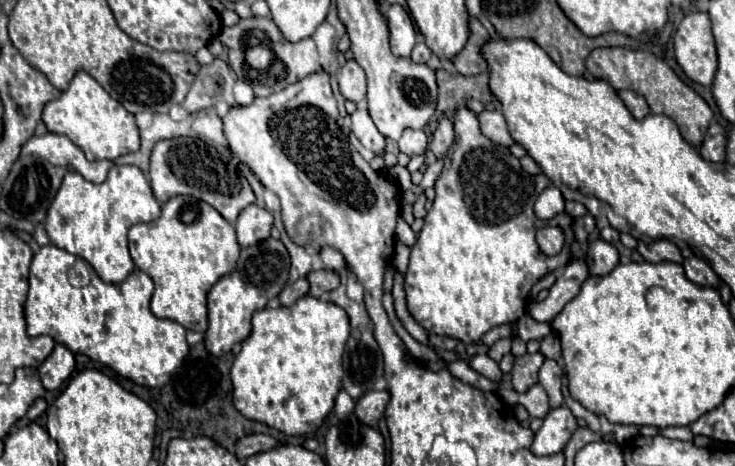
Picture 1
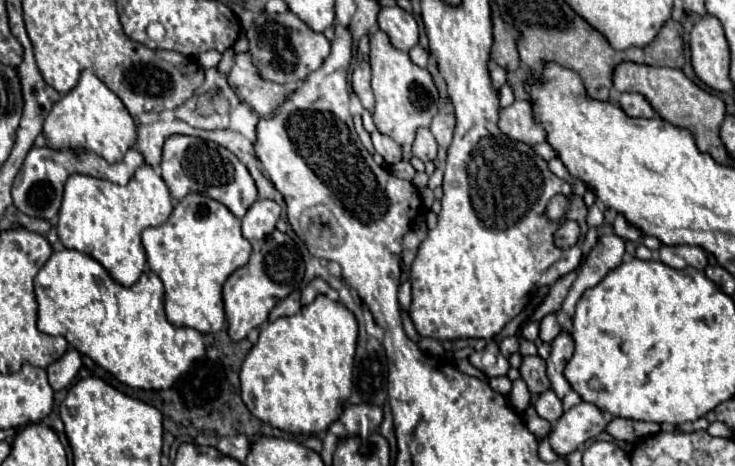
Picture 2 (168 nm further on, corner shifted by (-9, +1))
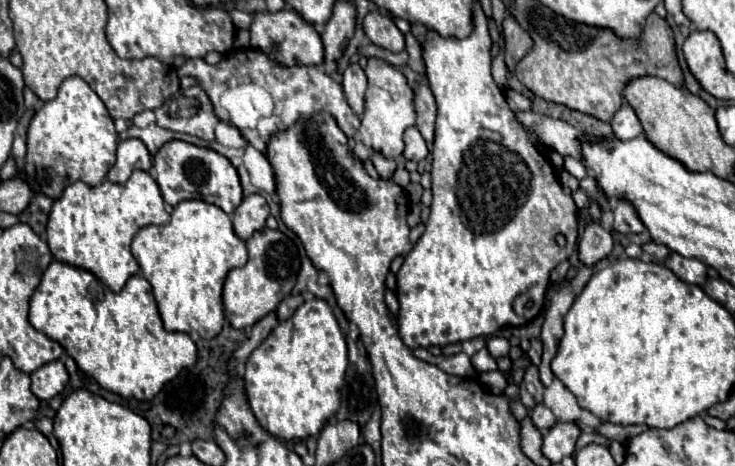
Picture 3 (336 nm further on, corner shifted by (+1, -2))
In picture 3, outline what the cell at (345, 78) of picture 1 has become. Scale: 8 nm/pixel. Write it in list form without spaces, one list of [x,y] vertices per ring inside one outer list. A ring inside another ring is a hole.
[[[350,64],[342,74],[344,96],[356,116],[364,112],[364,94],[366,94],[366,74],[358,64]]]

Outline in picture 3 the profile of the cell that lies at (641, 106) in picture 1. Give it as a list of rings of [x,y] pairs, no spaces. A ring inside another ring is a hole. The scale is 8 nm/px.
[[[624,104],[616,112],[616,116],[612,120],[612,130],[614,130],[614,138],[616,140],[622,140],[622,142],[632,140],[632,138],[638,138],[644,132],[642,130],[642,124],[640,124],[640,120],[638,120],[638,116],[632,110],[630,104]]]

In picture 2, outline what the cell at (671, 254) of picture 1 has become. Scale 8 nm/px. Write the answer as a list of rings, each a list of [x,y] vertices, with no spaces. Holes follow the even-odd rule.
[[[662,245],[658,249],[658,259],[674,269],[682,269],[690,265],[702,271],[708,265],[706,251],[700,247],[692,247],[692,245]]]

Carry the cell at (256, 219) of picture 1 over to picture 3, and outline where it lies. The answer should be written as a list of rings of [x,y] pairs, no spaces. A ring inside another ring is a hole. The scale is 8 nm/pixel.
[[[262,194],[246,196],[232,214],[236,236],[242,240],[248,240],[256,230],[262,230],[266,226],[268,214],[270,214],[270,208]]]

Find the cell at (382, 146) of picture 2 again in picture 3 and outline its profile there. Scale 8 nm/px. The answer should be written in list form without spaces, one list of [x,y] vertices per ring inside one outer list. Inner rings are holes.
[[[374,152],[372,154],[372,162],[374,162],[374,168],[376,168],[376,172],[380,174],[382,180],[392,180],[392,174],[396,170],[396,162],[394,160],[388,160],[382,154]]]

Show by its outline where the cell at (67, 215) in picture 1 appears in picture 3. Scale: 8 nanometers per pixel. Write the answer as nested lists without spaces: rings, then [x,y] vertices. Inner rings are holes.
[[[134,170],[124,184],[108,180],[100,186],[70,184],[52,206],[46,240],[54,260],[82,268],[102,280],[112,292],[120,292],[126,280],[140,270],[130,252],[134,234],[148,224],[166,224],[168,218],[170,214],[156,180],[144,170]]]

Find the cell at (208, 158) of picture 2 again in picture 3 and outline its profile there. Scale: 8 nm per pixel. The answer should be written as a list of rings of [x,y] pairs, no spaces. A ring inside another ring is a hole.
[[[180,140],[166,142],[156,154],[156,174],[156,182],[162,190],[162,196],[170,206],[176,206],[182,200],[196,198],[216,204],[226,214],[232,214],[242,202],[242,186],[236,168],[228,162],[228,158],[208,148],[200,148]]]

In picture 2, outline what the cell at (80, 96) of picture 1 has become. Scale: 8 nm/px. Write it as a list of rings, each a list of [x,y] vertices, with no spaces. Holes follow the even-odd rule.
[[[82,71],[78,85],[54,103],[52,111],[44,119],[44,135],[48,145],[54,149],[84,147],[104,157],[108,163],[116,163],[134,145],[136,121],[114,91],[110,91],[92,71]]]

